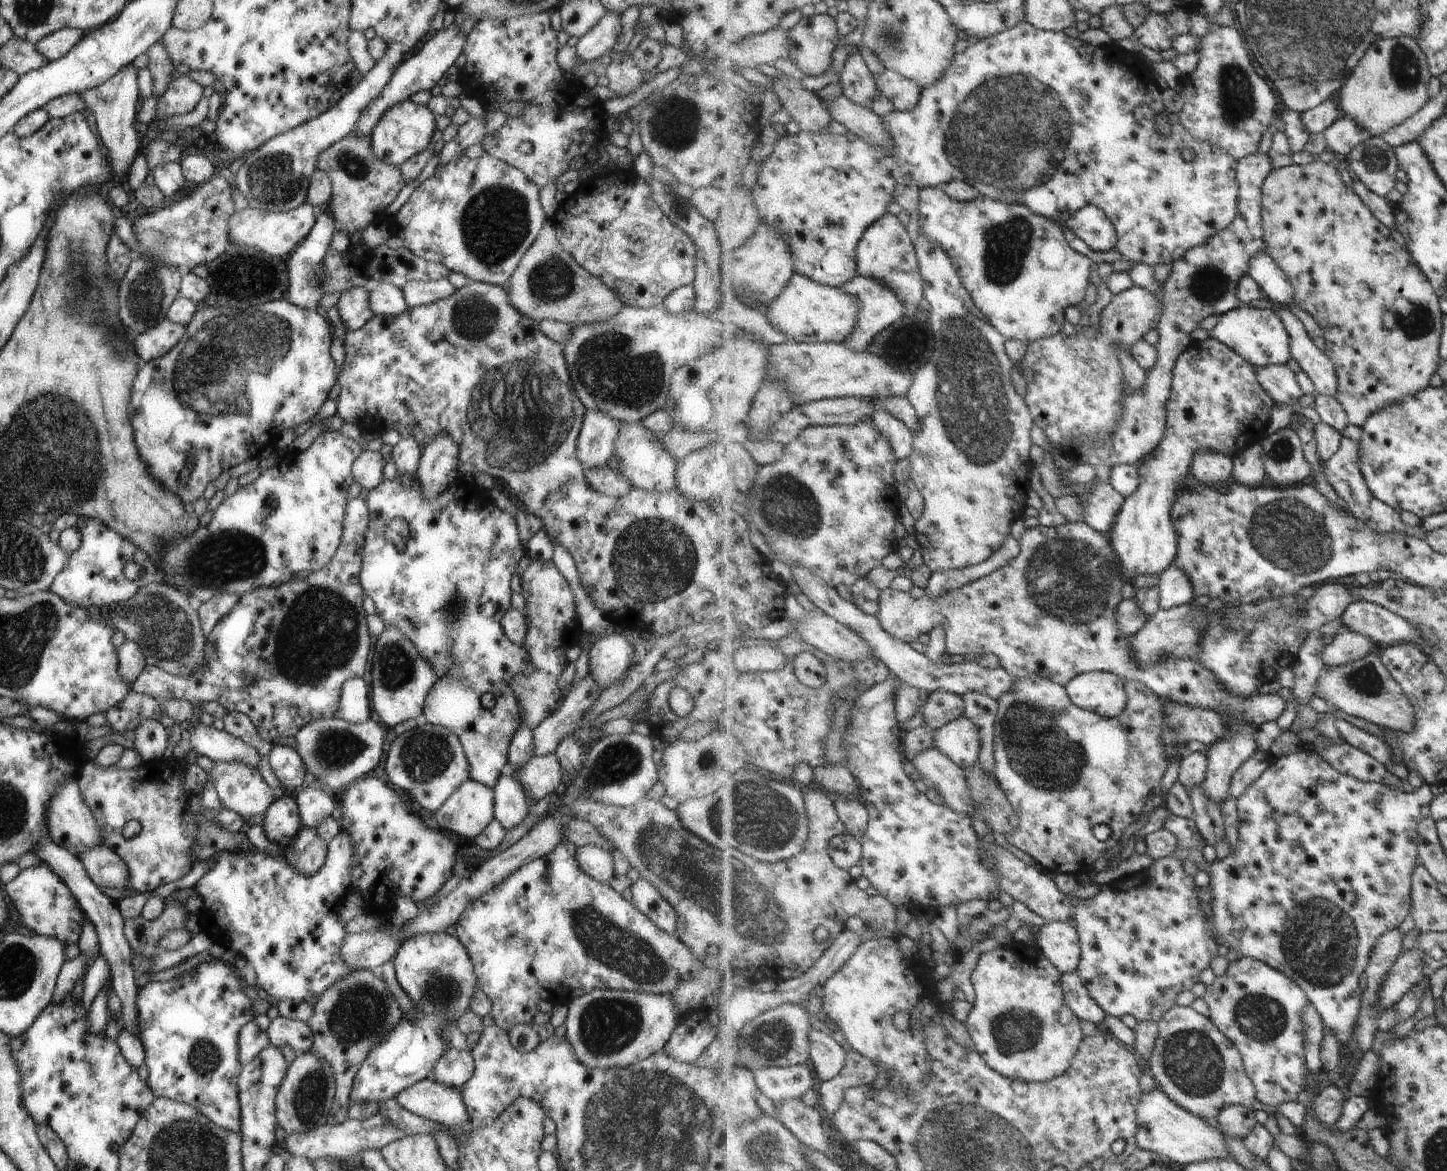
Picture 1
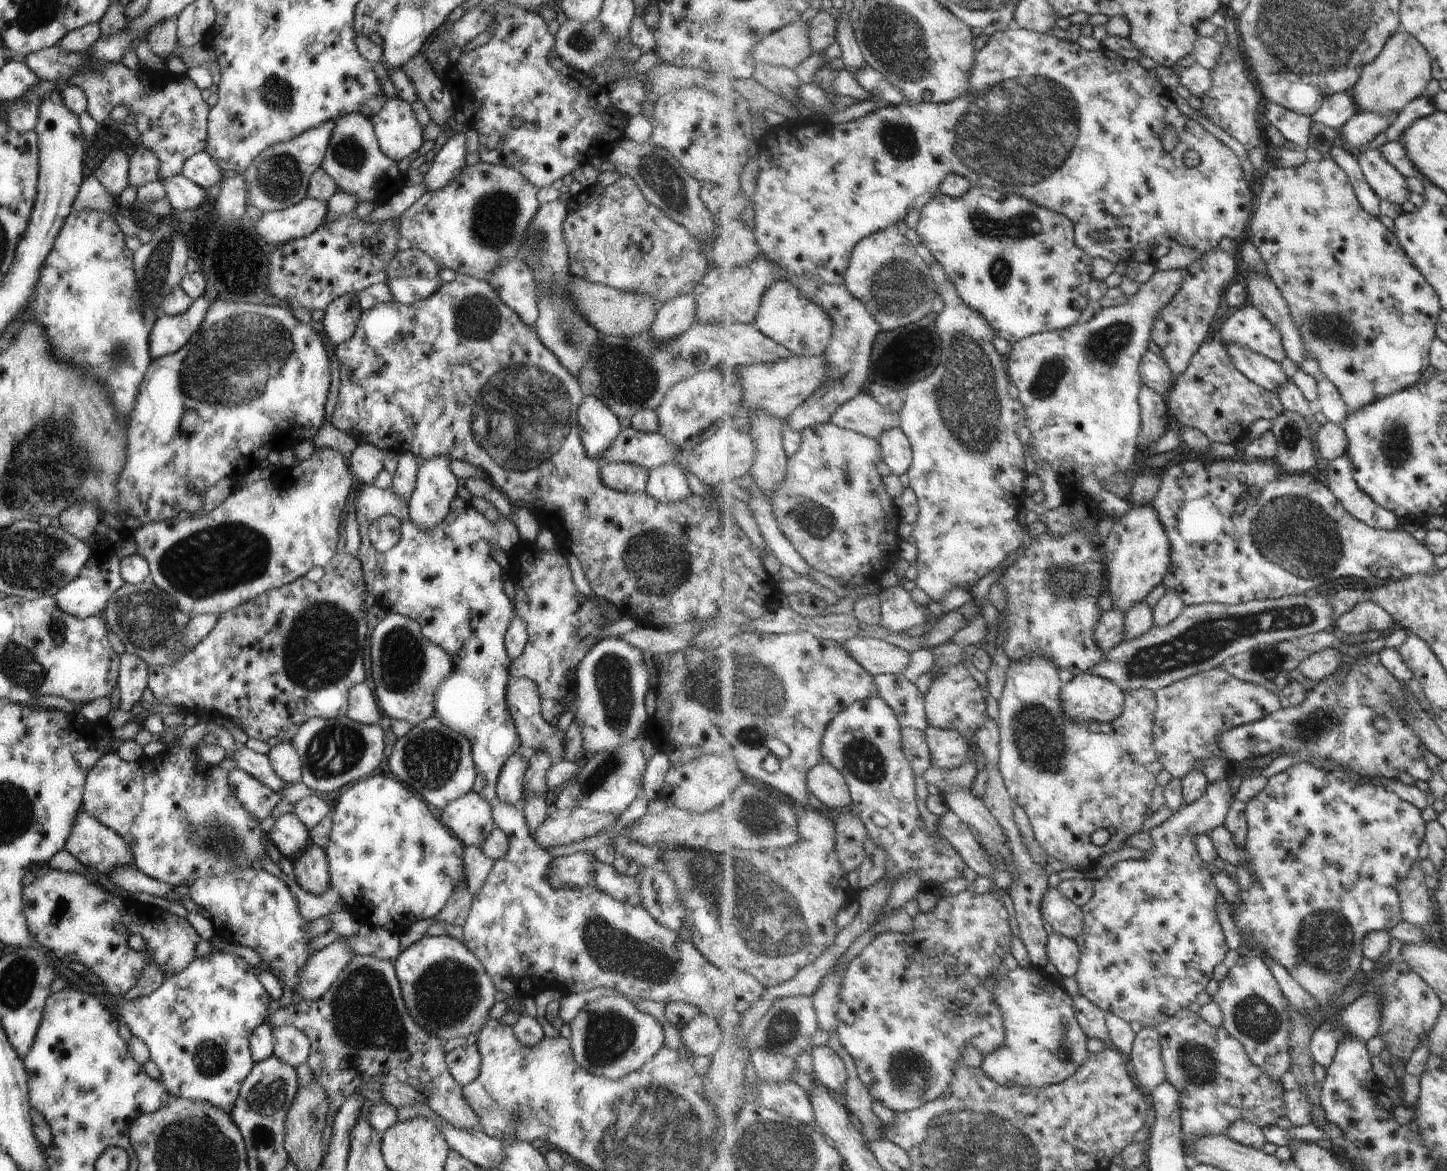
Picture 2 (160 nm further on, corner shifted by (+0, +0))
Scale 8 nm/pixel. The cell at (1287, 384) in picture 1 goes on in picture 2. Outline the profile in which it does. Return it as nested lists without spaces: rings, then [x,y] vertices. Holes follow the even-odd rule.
[[[1227,343],[1225,346],[1236,367],[1258,385],[1278,394],[1278,388],[1287,384],[1289,378],[1277,361],[1237,343]]]

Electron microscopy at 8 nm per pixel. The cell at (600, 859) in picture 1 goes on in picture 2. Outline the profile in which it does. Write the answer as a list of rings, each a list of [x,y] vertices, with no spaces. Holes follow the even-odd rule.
[[[575,852],[571,855],[554,857],[549,862],[546,875],[551,886],[579,887],[592,882],[590,864],[597,854],[591,852]]]

